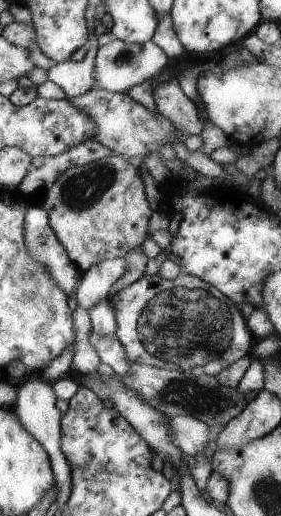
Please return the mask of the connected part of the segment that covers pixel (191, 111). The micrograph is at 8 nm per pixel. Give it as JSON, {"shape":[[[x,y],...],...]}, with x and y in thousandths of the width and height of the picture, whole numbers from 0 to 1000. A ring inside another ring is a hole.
{"shape":[[[630,151],[573,163],[548,182],[566,219],[591,223],[633,248],[644,248],[658,266],[715,262],[730,254],[730,238],[715,231],[701,200],[651,176]]]}

